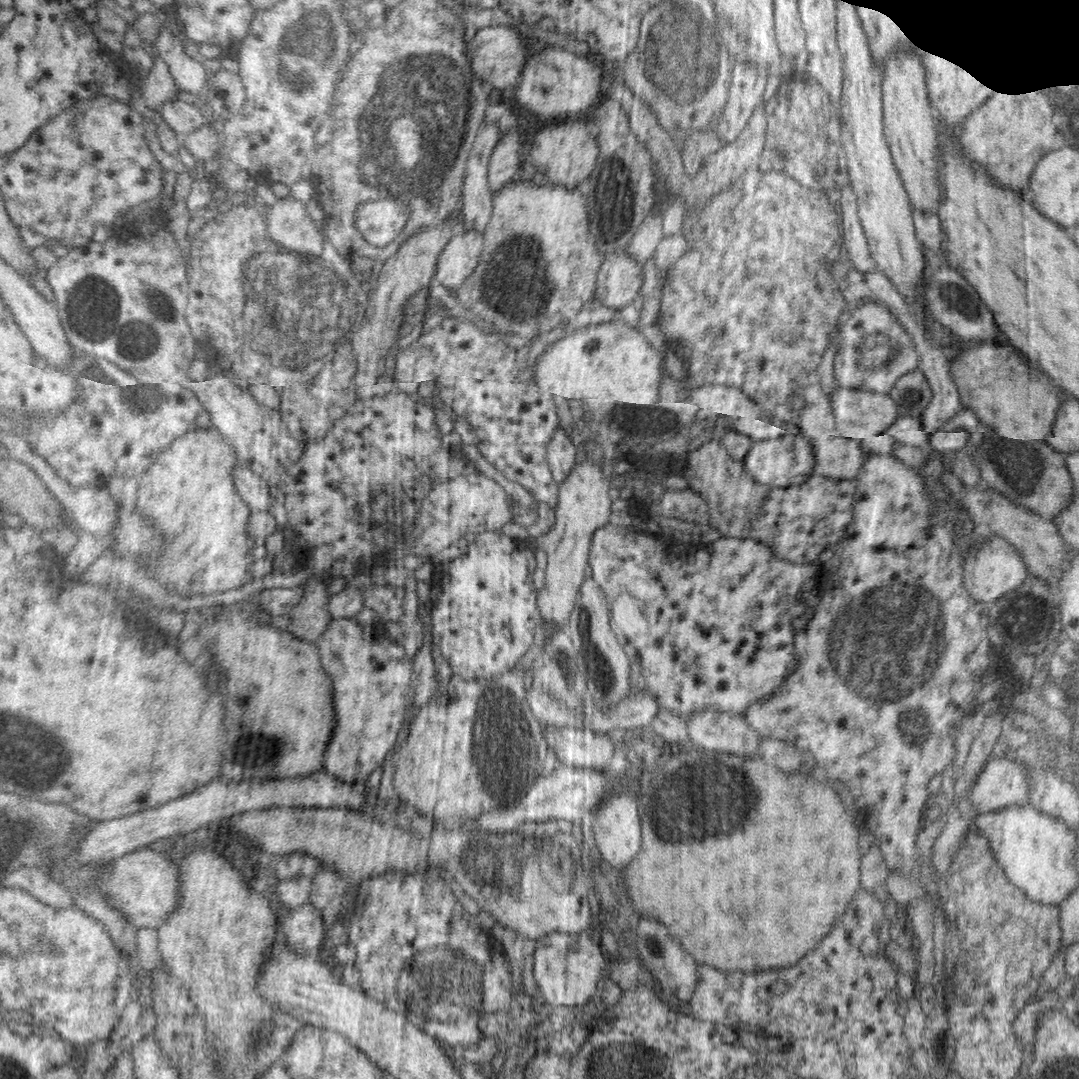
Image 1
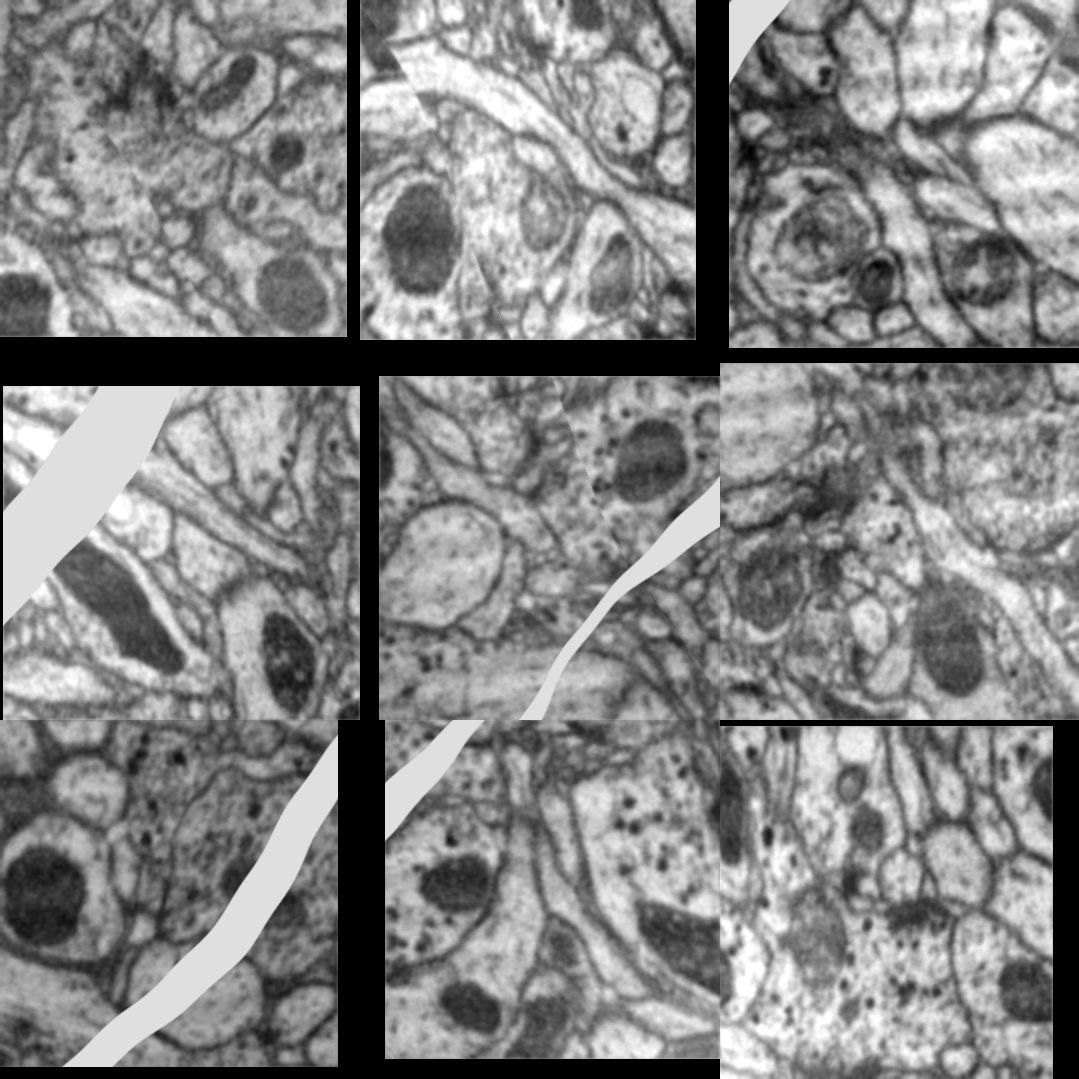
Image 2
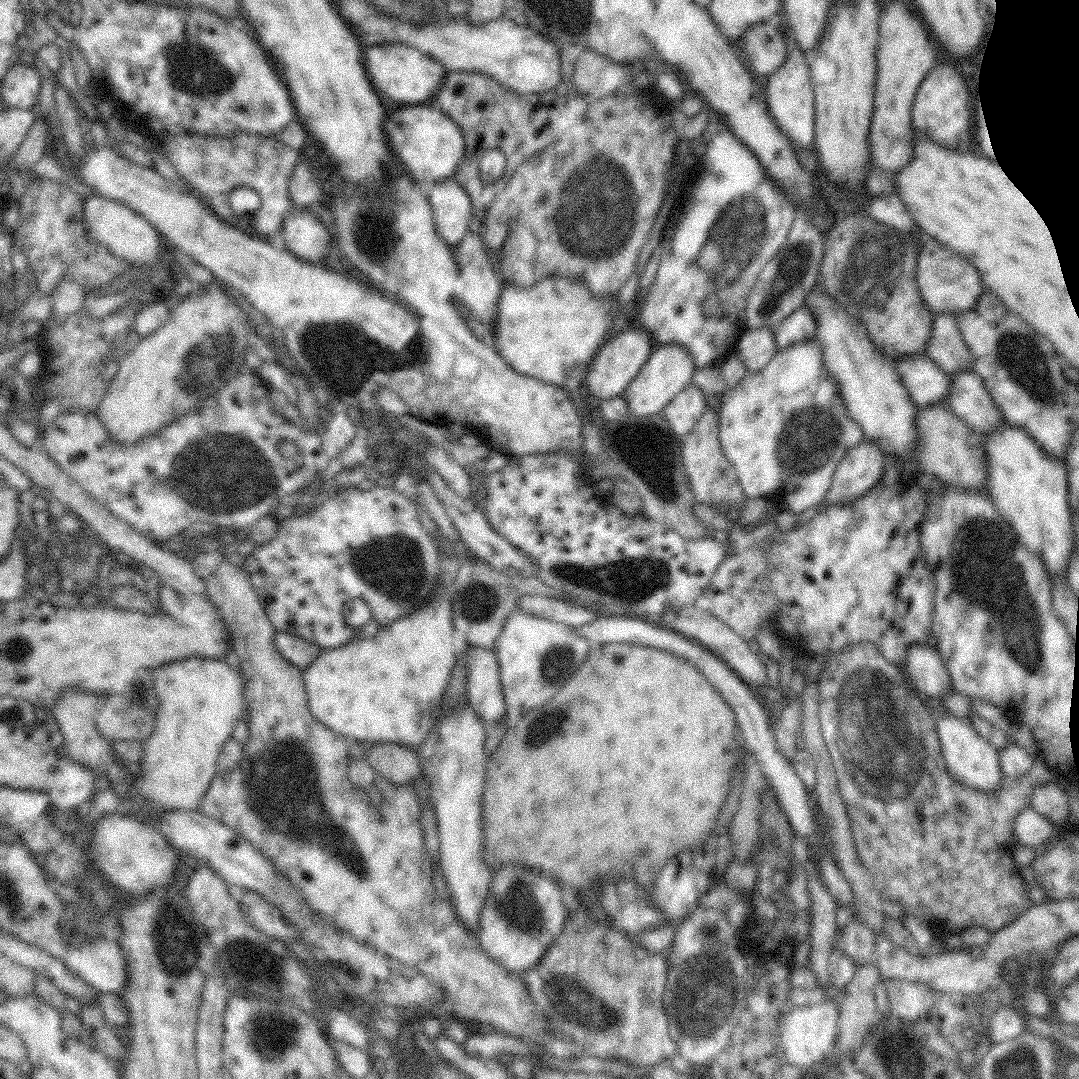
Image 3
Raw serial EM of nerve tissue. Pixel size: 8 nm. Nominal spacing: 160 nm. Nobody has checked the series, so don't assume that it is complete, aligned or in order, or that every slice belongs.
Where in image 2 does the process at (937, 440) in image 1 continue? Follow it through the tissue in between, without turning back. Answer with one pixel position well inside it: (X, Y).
(893, 318)

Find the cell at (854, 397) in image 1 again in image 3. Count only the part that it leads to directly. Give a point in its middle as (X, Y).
(759, 347)

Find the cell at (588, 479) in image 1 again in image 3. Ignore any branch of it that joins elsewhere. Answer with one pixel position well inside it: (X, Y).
(387, 685)

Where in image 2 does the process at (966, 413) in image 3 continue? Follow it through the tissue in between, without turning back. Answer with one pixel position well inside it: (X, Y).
(988, 821)

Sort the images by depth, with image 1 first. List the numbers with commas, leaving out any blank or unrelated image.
1, 2, 3

